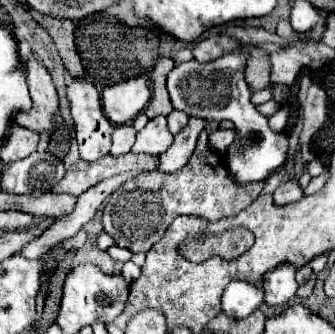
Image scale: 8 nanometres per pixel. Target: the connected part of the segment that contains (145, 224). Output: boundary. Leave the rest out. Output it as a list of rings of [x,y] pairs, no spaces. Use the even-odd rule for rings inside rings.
[[[202,131],[194,155],[178,173],[152,171],[122,183],[104,205],[102,225],[118,247],[126,247],[132,253],[146,253],[154,243],[160,241],[168,225],[178,215],[196,215],[210,221],[234,217],[260,195],[262,187],[262,183],[236,187],[228,177],[224,159],[218,153],[210,151],[208,135],[206,131]]]

